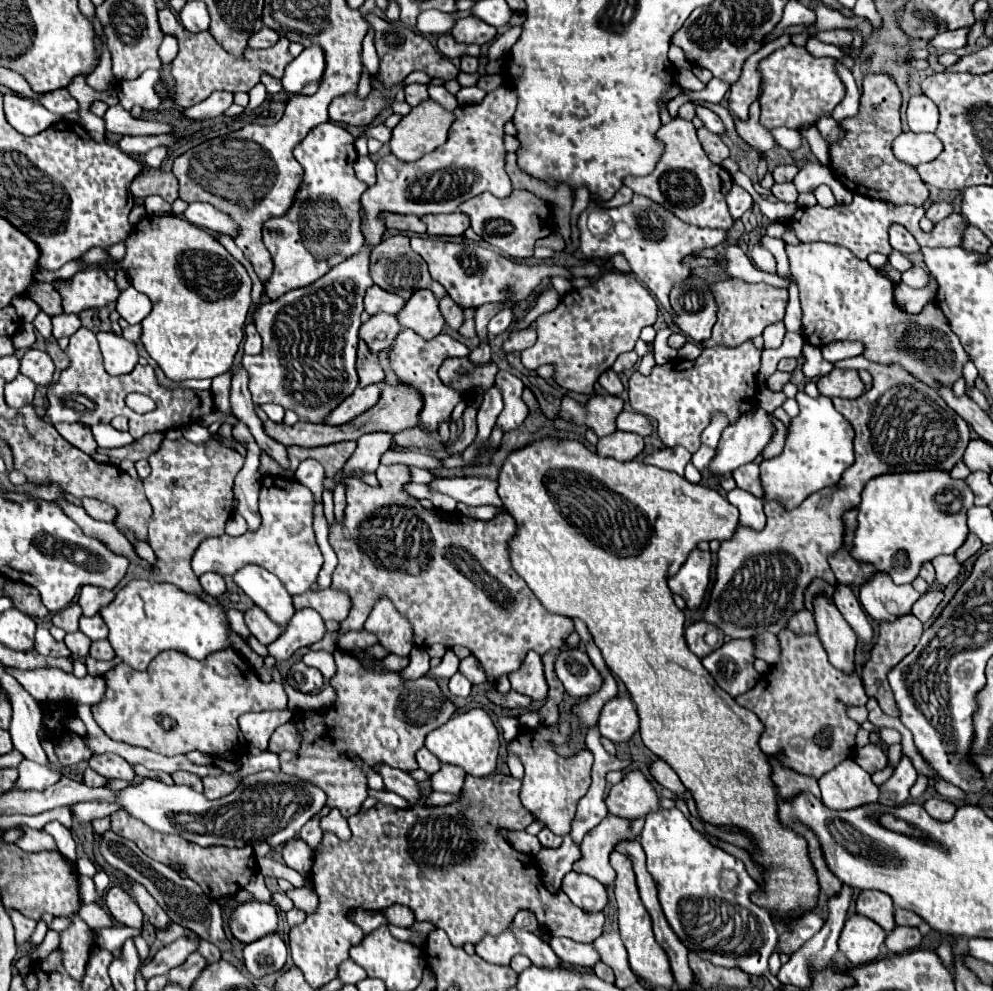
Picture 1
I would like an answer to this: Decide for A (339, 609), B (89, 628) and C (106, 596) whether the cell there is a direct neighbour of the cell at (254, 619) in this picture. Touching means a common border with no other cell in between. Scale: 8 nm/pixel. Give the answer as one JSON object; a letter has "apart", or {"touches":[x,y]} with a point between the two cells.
{"A":"apart","B":"apart","C":"apart"}

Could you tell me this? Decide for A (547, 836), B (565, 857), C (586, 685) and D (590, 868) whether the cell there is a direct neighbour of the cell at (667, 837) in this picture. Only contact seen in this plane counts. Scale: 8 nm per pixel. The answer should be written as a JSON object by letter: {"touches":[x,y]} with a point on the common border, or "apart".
{"A":"apart","B":"apart","C":"apart","D":{"touches":[642,827]}}

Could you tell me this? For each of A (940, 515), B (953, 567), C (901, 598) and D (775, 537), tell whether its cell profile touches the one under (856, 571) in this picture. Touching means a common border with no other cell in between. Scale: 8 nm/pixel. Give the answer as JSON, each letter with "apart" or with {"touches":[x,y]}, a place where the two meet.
{"A":{"touches":[863,561]},"B":"apart","C":{"touches":[865,580]},"D":{"touches":[830,565]}}

